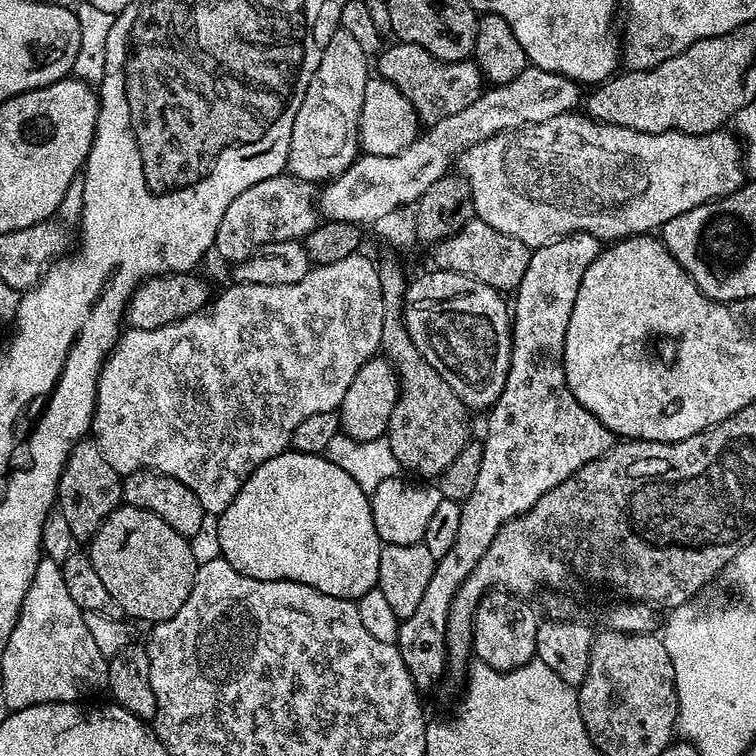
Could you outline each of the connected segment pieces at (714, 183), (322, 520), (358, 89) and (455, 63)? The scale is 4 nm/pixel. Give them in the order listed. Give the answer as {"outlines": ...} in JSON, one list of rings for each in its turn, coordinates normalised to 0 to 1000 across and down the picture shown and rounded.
{"outlines":[[[[745,148],[722,161],[661,175],[606,209],[607,224],[622,241],[631,290],[685,315],[701,331],[761,307],[779,307],[796,320],[813,320],[827,312],[877,303],[886,288],[985,247],[981,190],[967,173],[948,172],[927,180],[890,173],[840,175],[836,169],[795,164],[765,149]]],[[[377,595],[366,607],[347,611],[347,616],[328,628],[310,664],[290,679],[287,688],[291,688],[286,693],[290,734],[304,743],[310,754],[331,765],[394,770],[426,786],[467,796],[499,776],[503,731],[495,685],[489,680],[488,652],[478,651],[474,638],[466,636],[452,616],[443,618],[433,602],[419,604]]],[[[447,40],[431,56],[426,82],[405,114],[405,130],[394,140],[384,183],[380,226],[397,238],[433,241],[451,233],[478,205],[476,142],[484,130],[489,74],[479,69],[467,46]]],[[[524,56],[520,60],[519,65],[501,70],[501,99],[532,119],[534,128],[548,140],[557,165],[570,167],[585,161],[585,156],[595,156],[595,151],[606,151],[606,146],[616,146],[616,140],[642,120],[643,107],[628,78],[581,79],[552,58]]]]}

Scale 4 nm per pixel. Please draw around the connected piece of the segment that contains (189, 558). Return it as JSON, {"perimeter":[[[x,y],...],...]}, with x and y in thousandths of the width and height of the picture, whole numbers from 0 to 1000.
{"perimeter":[[[164,667],[132,692],[115,721],[114,734],[135,775],[140,775],[149,800],[160,804],[165,816],[210,823],[230,817],[246,791],[251,791],[262,739],[249,720],[253,720],[250,710],[235,706],[209,680]]]}

